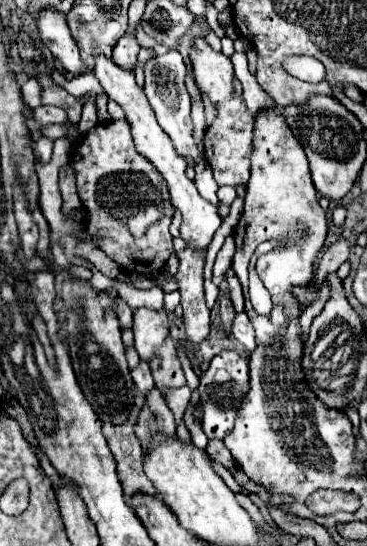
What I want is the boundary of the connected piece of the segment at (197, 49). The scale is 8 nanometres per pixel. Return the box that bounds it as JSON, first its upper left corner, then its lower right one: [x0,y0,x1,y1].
[191,37,255,185]

